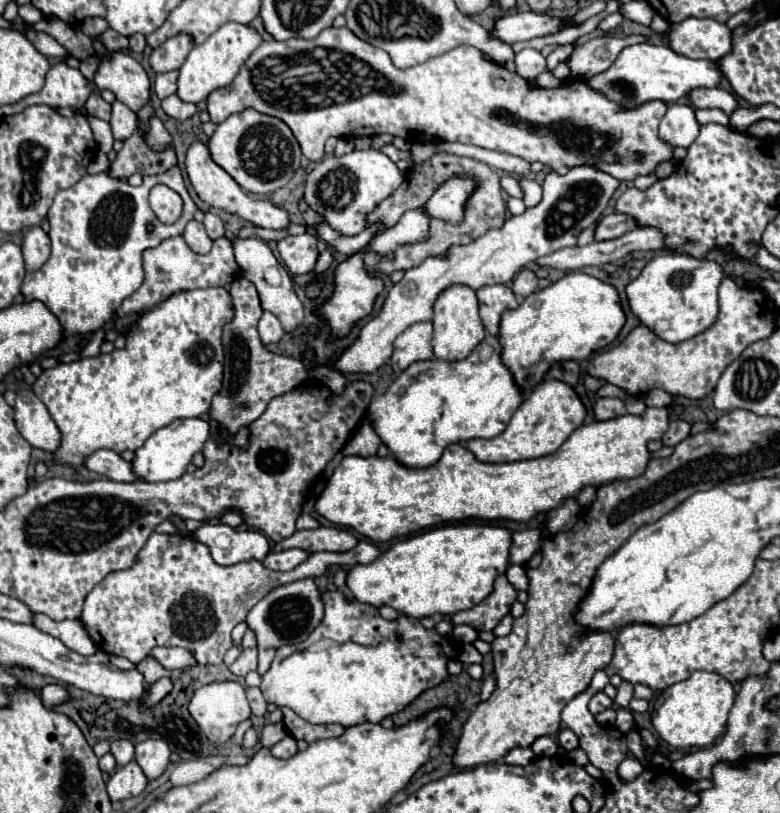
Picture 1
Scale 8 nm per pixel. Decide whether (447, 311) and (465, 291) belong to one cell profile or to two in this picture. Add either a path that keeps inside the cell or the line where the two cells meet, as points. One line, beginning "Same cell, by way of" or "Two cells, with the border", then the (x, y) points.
Same cell, by way of (449, 308)

